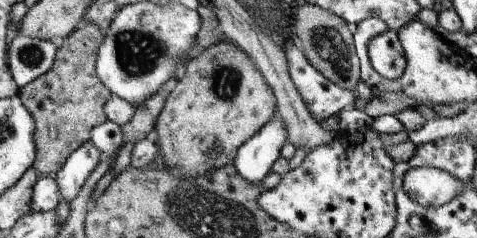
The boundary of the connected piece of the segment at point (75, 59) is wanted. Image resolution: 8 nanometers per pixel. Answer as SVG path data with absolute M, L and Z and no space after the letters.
M80 22L76 29L66 38L63 38L63 43L56 49L52 66L43 75L31 80L16 92L34 121L35 159L32 167L36 169L36 174L54 174L58 172L68 155L74 152L83 142L89 140L90 129L107 120L103 106L112 94L98 80L95 73L95 52L103 39L99 31L99 28L92 26L92 24Z

